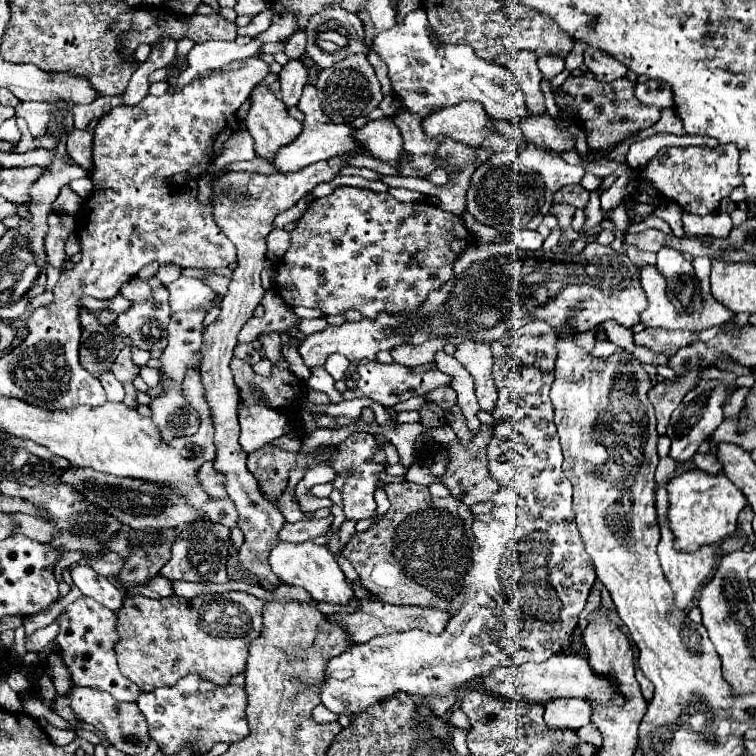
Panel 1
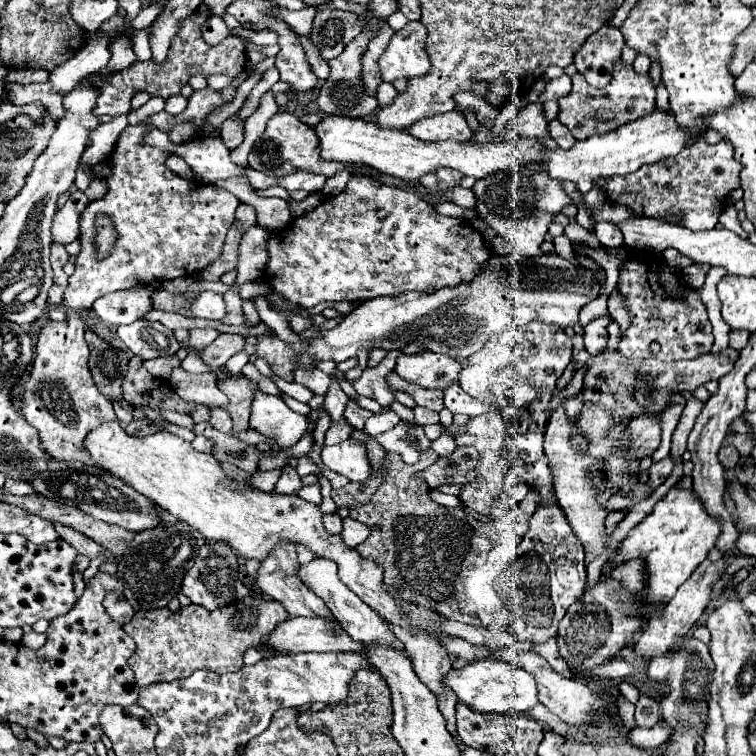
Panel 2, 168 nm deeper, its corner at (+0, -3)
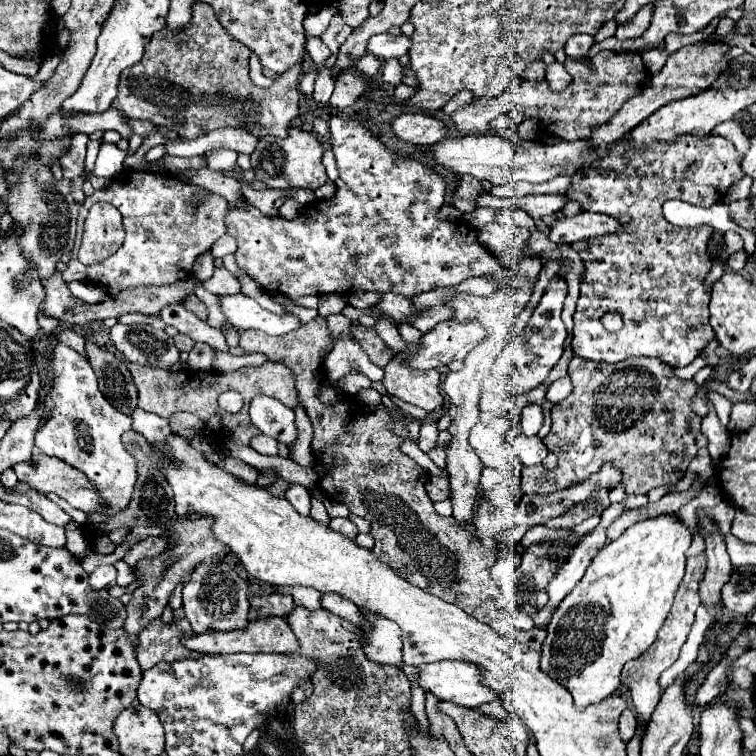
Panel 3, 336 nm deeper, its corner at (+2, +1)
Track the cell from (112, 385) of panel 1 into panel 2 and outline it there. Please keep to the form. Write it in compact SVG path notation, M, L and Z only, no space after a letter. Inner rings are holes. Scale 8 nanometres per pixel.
M122 400L122 402L114 402L114 412L116 412L116 416L118 416L118 420L126 426L126 424L130 424L134 418L132 418L132 408Z

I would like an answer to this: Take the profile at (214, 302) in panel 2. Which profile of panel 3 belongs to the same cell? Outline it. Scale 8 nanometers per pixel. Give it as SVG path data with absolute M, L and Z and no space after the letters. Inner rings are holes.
M244 294L220 296L218 304L220 304L226 320L240 332L244 332L248 328L258 328L270 336L280 336L280 334L288 334L300 326L296 316L292 316L292 314L276 316L276 314L264 310L262 306L258 306L252 298L244 296Z

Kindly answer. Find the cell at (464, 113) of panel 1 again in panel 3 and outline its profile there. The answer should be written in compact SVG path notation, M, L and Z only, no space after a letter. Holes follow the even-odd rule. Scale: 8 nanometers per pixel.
M408 112L396 116L392 120L392 130L400 140L412 144L434 144L448 136L448 128L442 120L422 112Z

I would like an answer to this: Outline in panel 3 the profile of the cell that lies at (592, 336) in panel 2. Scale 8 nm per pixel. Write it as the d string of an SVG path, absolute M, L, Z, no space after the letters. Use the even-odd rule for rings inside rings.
M704 136L680 138L676 146L652 146L652 150L632 150L628 158L608 156L596 162L596 166L588 166L588 170L580 170L580 174L572 176L568 198L580 202L582 210L610 214L624 222L624 230L590 240L590 248L580 254L586 264L586 278L580 286L580 298L574 312L572 350L576 356L610 364L622 362L624 358L632 356L652 356L676 368L688 366L708 346L708 342L714 340L716 334L712 332L712 326L708 322L710 286L704 284L704 278L712 268L706 244L714 230L672 226L662 216L662 204L672 198L702 208L720 202L724 198L724 192L728 192L728 188L744 176L740 170L740 162L742 154L734 148L730 140L722 136ZM606 312L618 312L624 318L624 328L614 334L606 334L604 328L600 328L600 318Z

